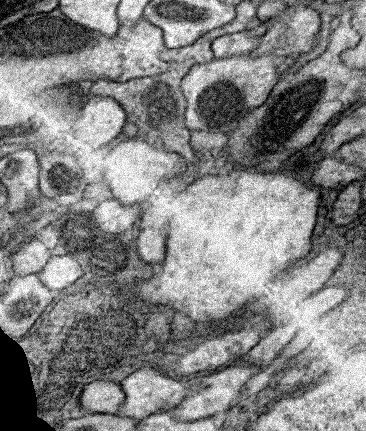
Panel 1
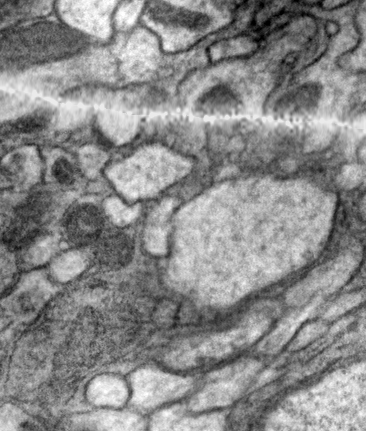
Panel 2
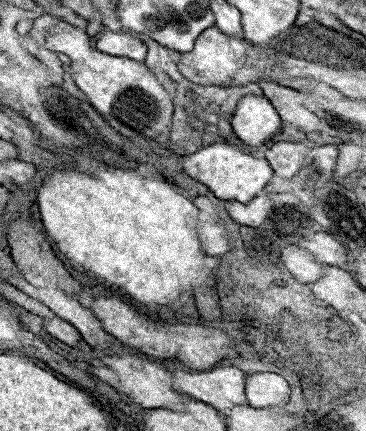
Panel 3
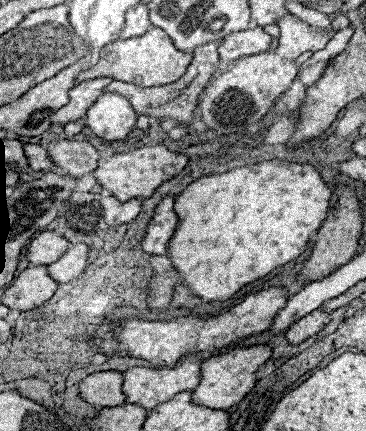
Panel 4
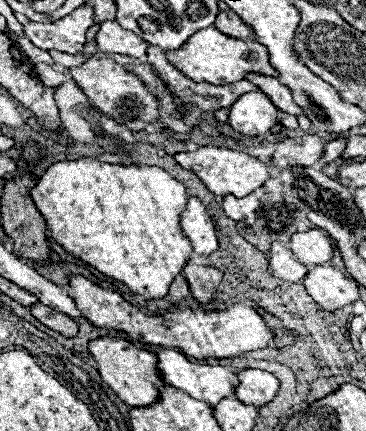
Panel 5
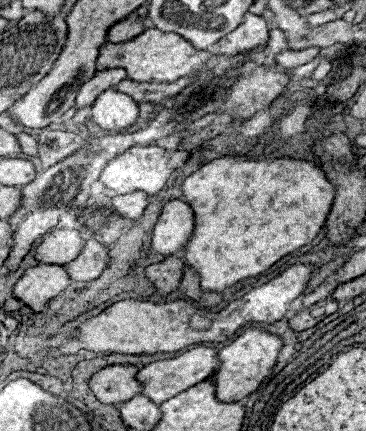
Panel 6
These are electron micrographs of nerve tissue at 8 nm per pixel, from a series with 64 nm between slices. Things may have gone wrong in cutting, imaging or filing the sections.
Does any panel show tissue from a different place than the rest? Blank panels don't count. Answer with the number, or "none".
none

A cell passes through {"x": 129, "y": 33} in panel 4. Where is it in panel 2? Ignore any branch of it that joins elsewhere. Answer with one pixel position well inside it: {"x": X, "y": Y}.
{"x": 127, "y": 16}

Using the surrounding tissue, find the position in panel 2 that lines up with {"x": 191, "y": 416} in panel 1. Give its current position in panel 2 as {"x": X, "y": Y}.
{"x": 195, "y": 410}

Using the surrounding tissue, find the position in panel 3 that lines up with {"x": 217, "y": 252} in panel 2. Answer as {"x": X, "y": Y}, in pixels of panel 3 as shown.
{"x": 159, "y": 252}

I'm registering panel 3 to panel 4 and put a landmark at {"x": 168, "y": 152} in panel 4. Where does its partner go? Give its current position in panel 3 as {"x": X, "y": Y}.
{"x": 197, "y": 152}

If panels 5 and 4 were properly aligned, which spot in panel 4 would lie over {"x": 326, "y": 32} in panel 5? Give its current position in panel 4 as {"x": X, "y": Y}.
{"x": 39, "y": 32}

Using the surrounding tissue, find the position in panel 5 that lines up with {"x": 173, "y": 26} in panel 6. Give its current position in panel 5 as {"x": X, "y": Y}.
{"x": 192, "y": 26}

